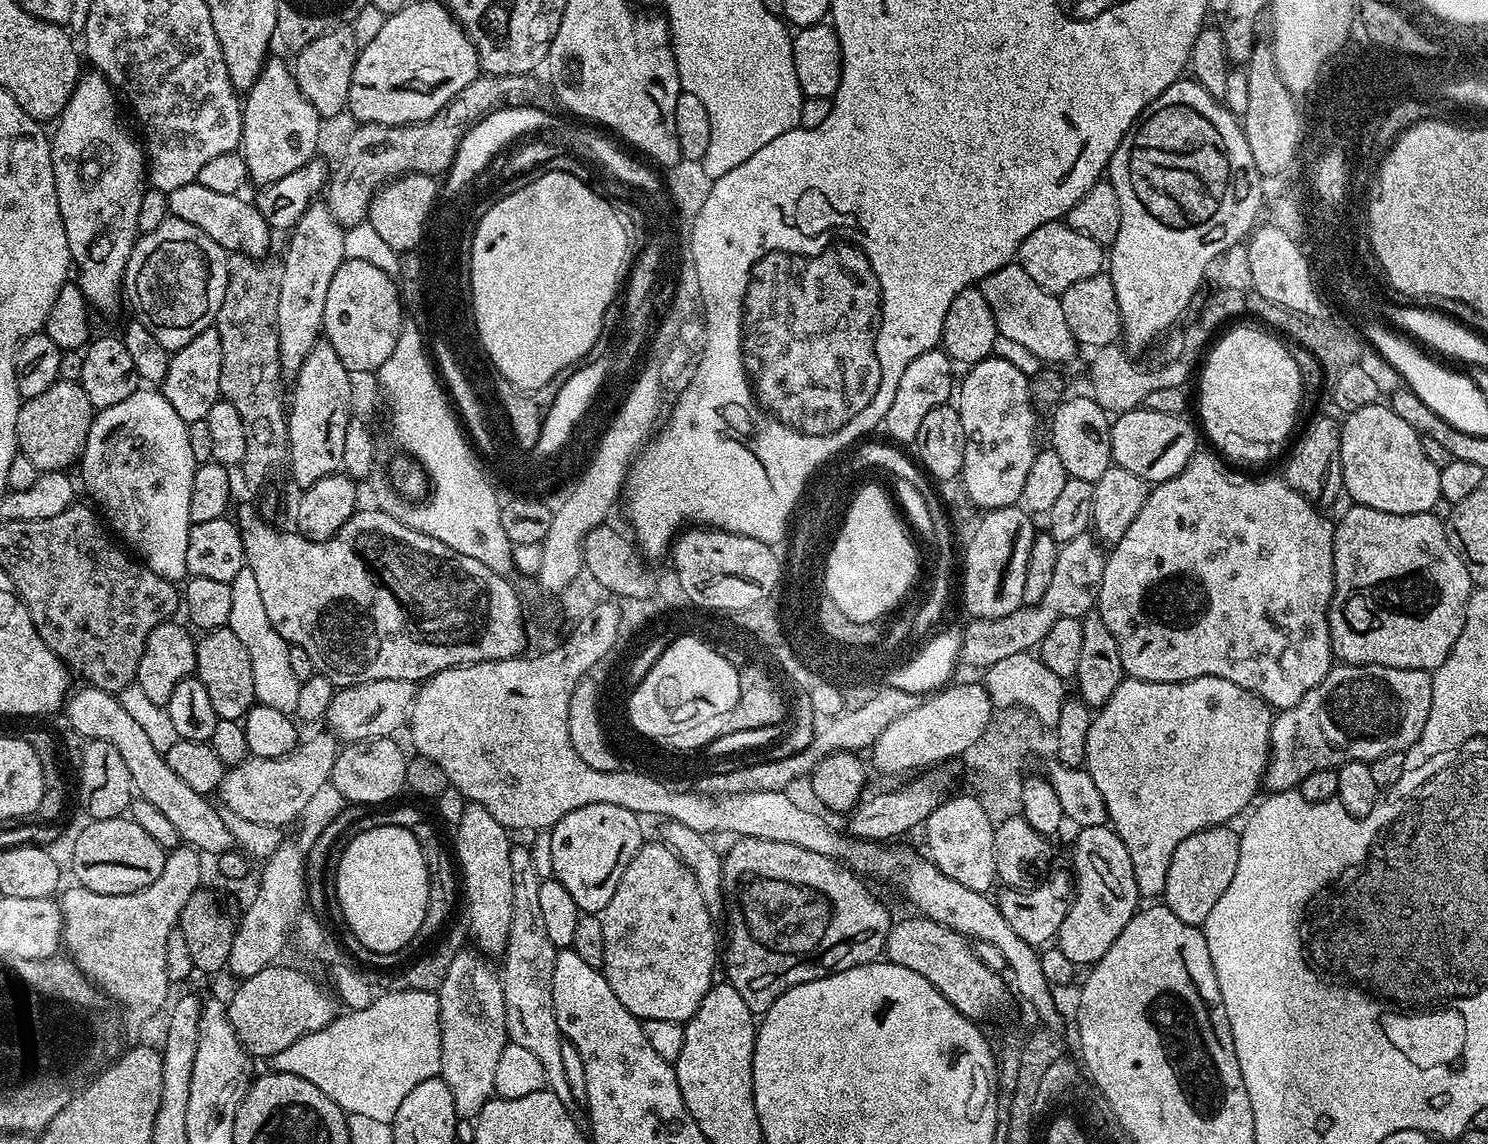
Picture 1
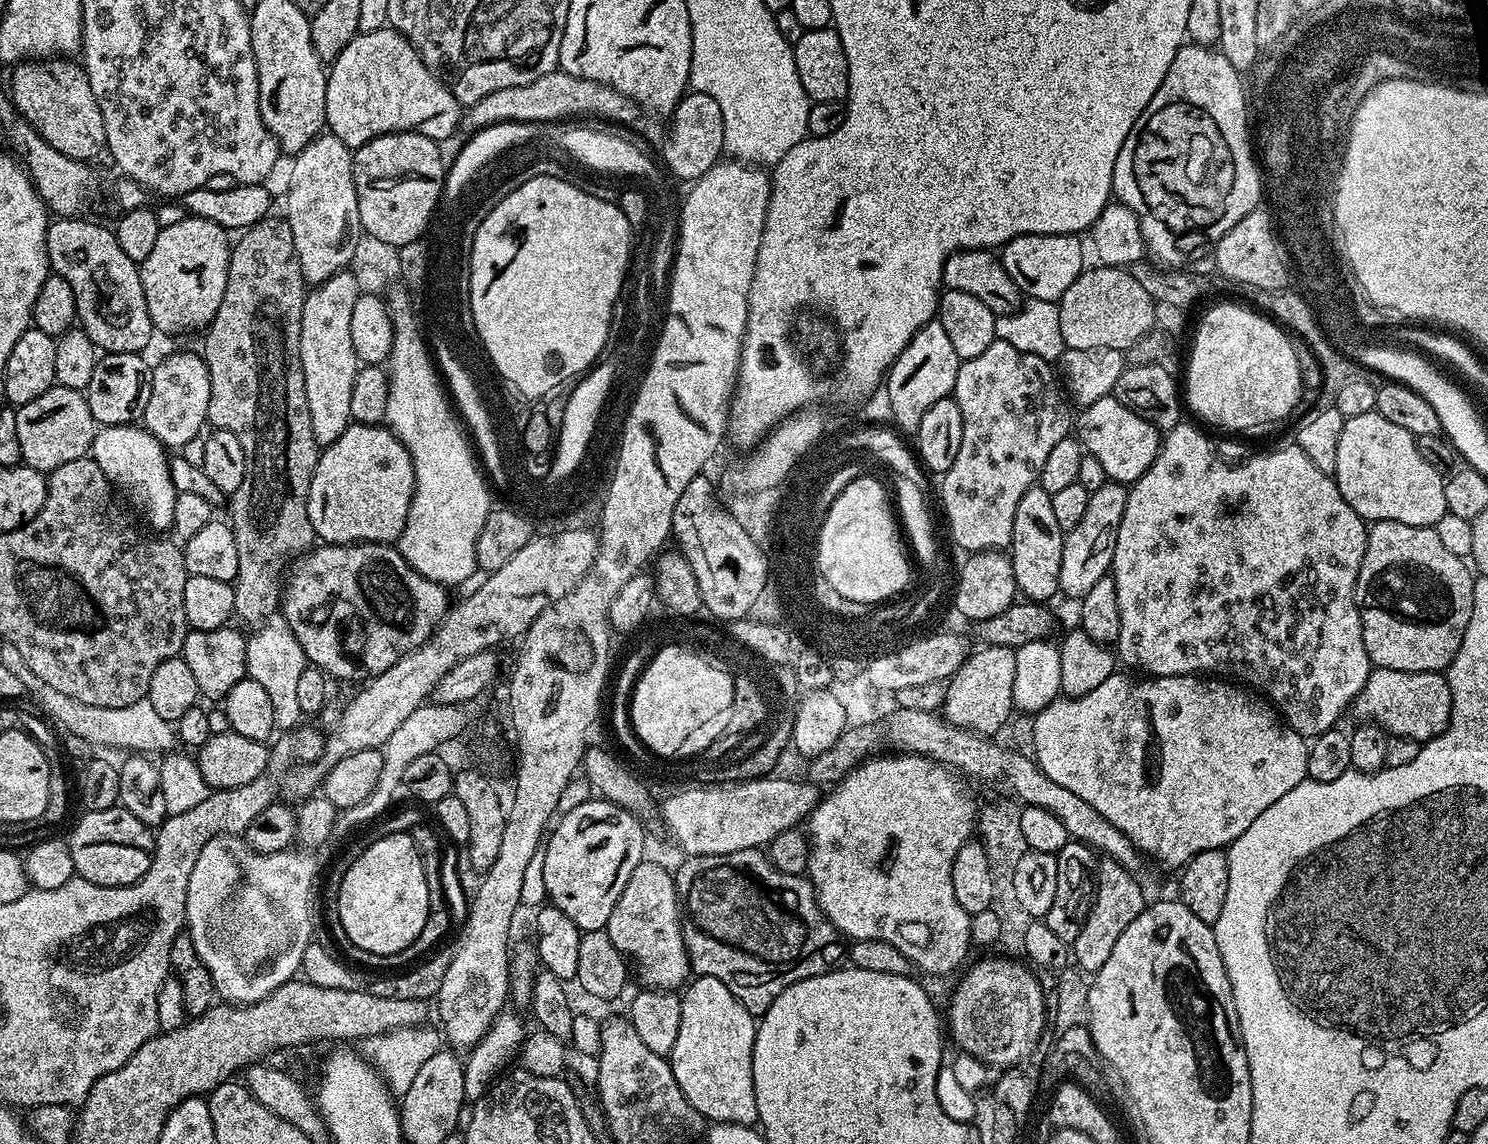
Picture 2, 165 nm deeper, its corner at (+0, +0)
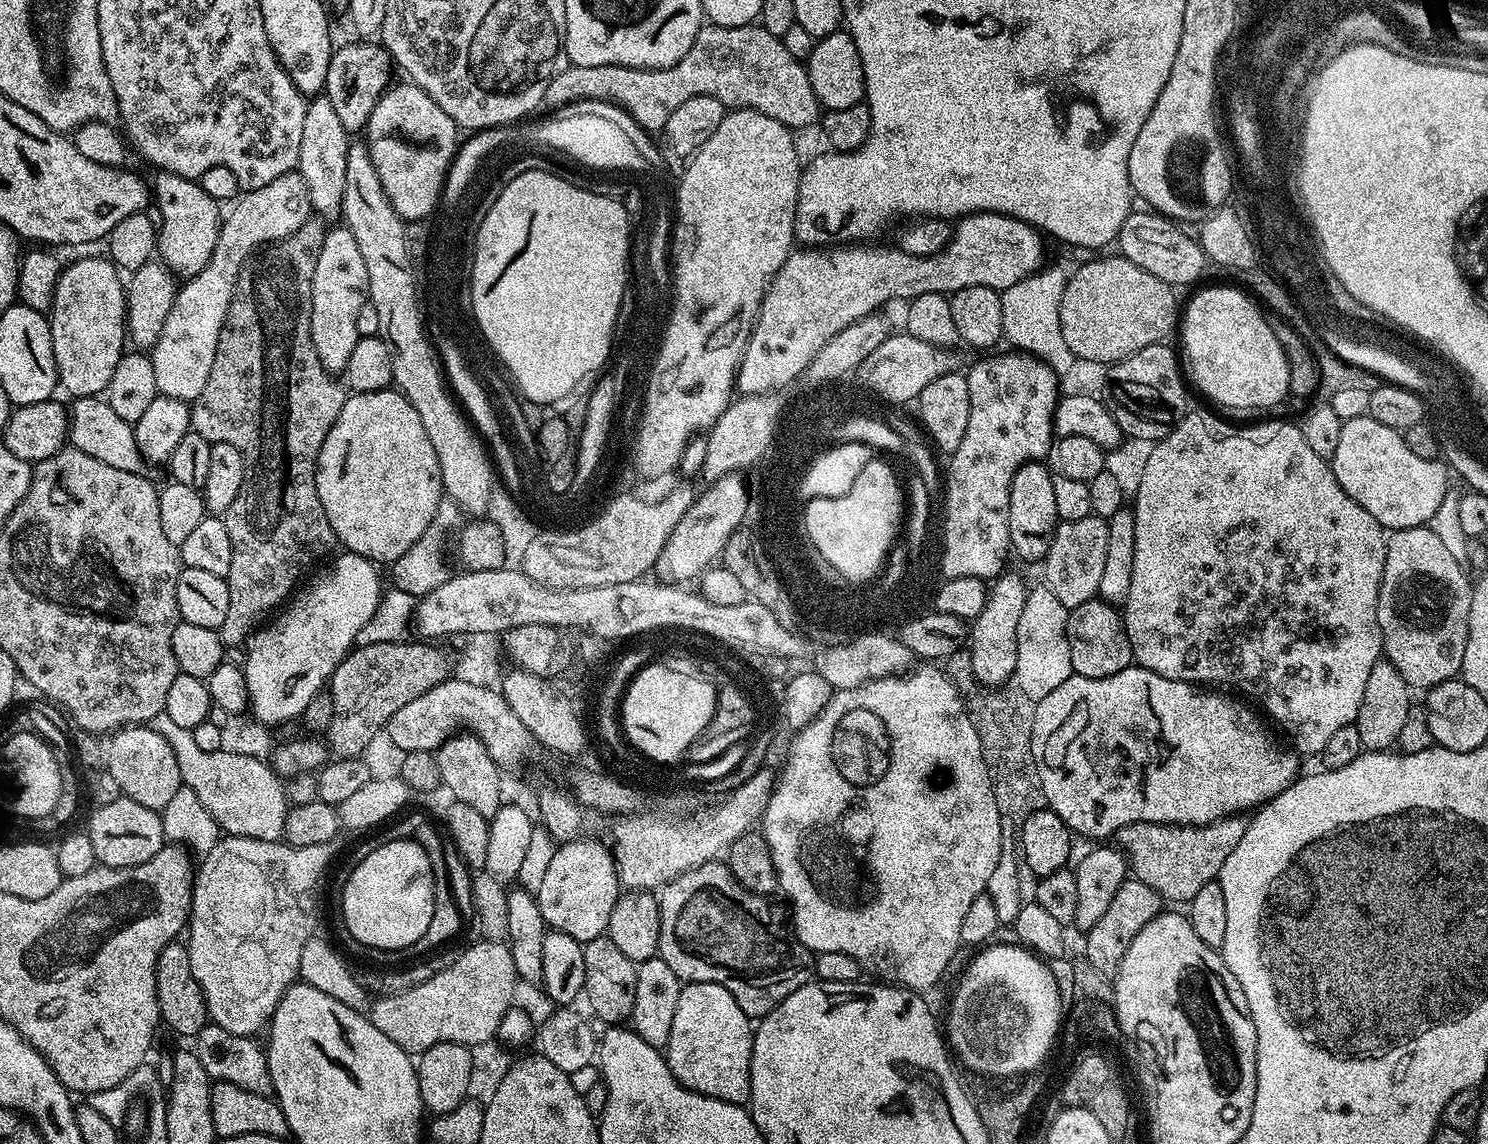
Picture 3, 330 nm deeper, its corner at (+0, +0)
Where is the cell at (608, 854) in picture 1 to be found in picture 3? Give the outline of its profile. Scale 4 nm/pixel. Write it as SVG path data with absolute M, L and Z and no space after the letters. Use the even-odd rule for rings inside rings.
M577 838L555 849L550 866L543 875L542 886L534 893L538 910L551 931L570 934L570 938L587 942L605 935L617 898L622 894L620 875L616 872L613 849L596 840Z

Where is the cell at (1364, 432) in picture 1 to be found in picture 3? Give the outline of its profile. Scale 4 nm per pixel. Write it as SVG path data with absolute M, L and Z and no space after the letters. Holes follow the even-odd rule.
M1363 416L1353 420L1345 420L1342 435L1338 442L1338 450L1334 450L1332 459L1332 473L1338 478L1342 490L1362 506L1374 517L1385 530L1398 528L1423 528L1436 516L1436 511L1444 504L1448 496L1448 474L1450 468L1443 459L1427 460L1418 458L1418 454L1410 451L1406 446L1403 435L1390 426L1382 426L1372 416Z

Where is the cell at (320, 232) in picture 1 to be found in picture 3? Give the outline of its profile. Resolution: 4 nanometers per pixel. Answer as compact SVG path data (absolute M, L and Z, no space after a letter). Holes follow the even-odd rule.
M327 94L311 97L306 110L306 122L302 122L302 150L298 171L308 188L308 197L312 203L312 212L317 217L337 215L342 206L346 190L346 154L350 143L350 134L338 122L338 113L330 106Z

